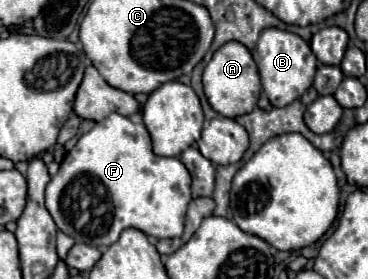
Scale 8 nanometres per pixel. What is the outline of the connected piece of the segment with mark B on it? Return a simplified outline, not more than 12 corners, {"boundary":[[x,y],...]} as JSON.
{"boundary":[[268,27],[254,61],[264,93],[286,107],[318,59],[300,35]]}

